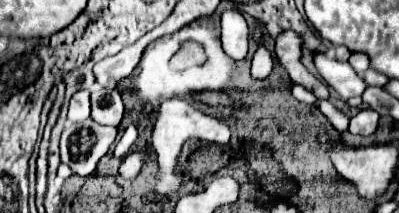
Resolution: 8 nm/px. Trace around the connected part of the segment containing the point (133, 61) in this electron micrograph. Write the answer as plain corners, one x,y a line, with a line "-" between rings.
147,32
140,40
136,40
132,46
120,50
118,54
100,60
93,67
93,73
96,79
97,90
108,88
114,90
116,84
120,80
124,80
126,76
132,74
132,70
136,68
141,60
145,48
155,41
155,34

